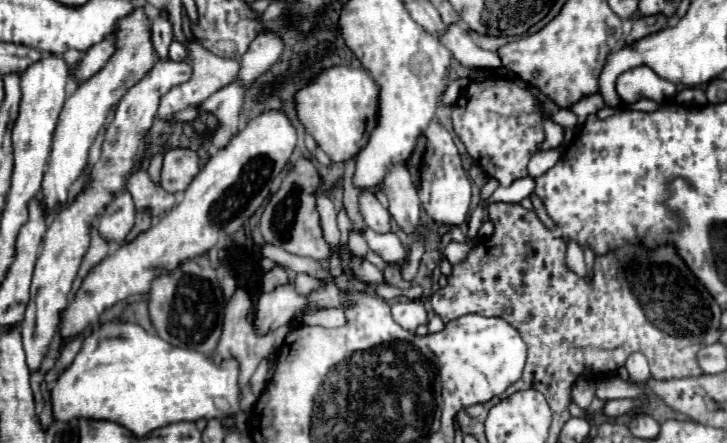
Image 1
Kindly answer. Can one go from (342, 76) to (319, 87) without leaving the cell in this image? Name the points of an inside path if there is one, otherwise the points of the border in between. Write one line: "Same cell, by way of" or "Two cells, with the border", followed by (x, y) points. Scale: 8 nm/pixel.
Same cell, by way of (335, 96)

